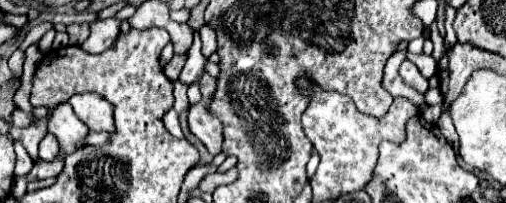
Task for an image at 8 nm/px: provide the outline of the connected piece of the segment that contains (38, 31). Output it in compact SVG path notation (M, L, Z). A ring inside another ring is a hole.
M44 22L30 29L25 39L21 43L20 49L25 51L30 45L38 43L43 35L51 28L53 28L53 24L51 22Z

